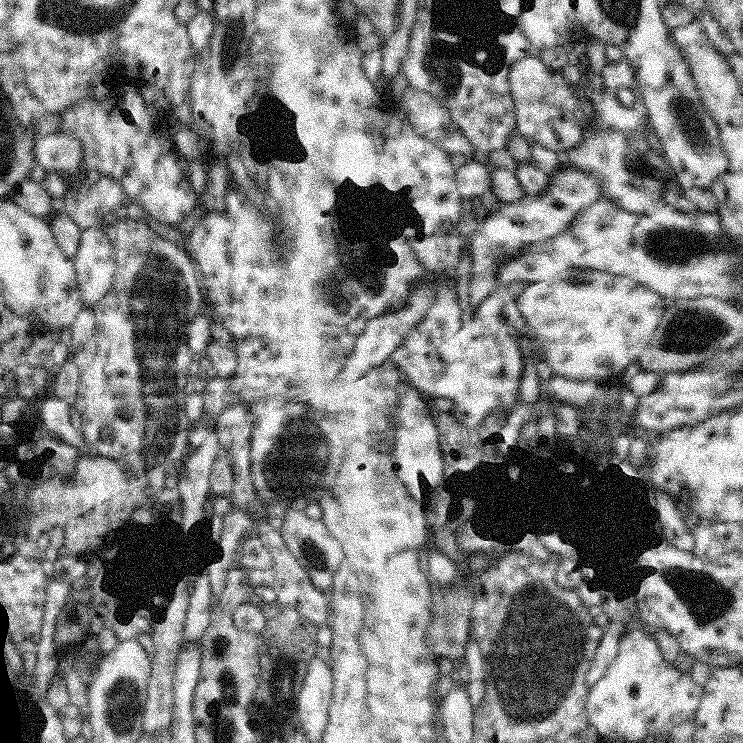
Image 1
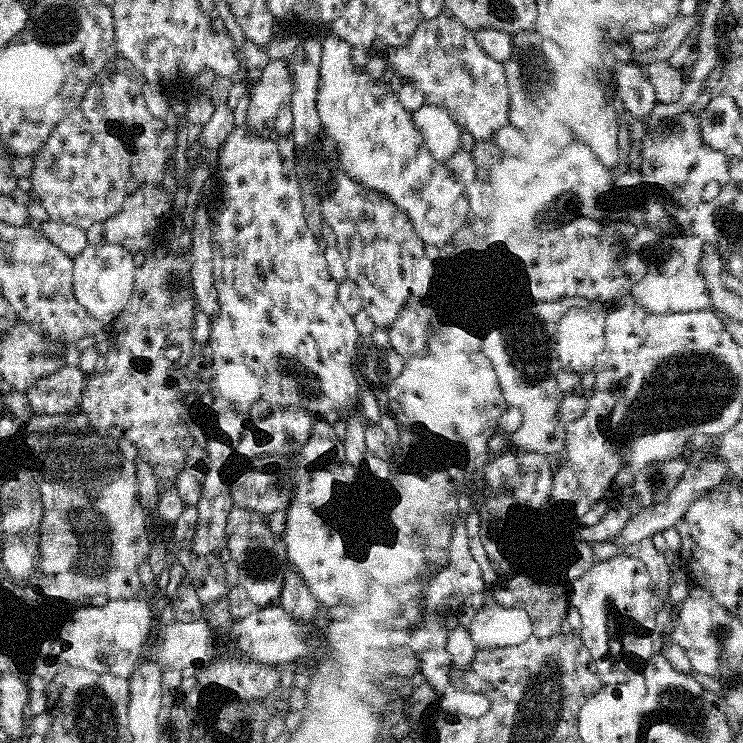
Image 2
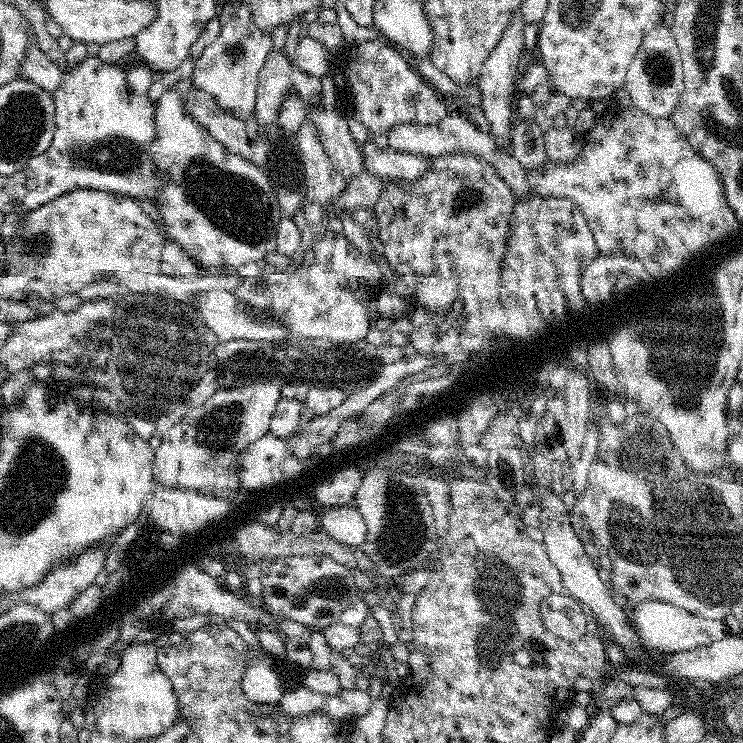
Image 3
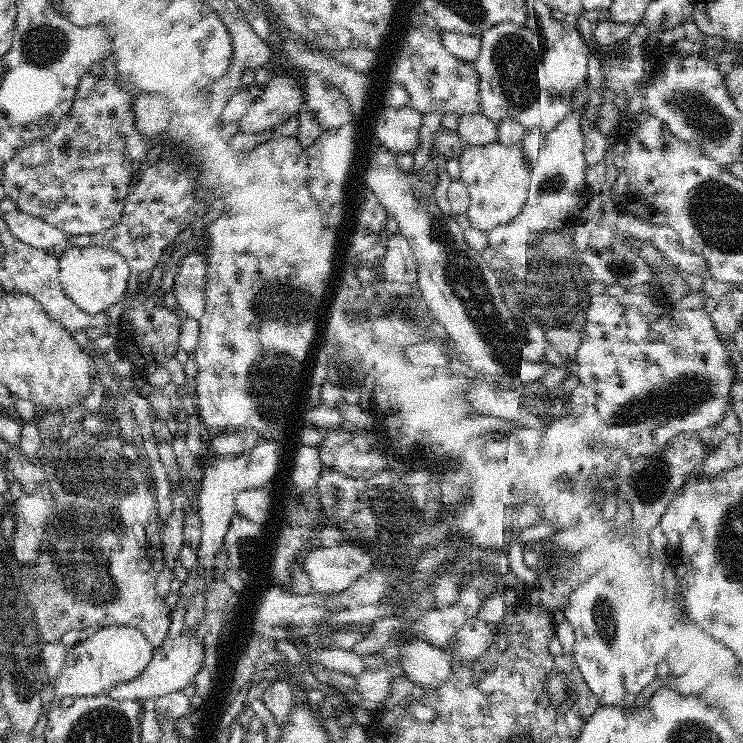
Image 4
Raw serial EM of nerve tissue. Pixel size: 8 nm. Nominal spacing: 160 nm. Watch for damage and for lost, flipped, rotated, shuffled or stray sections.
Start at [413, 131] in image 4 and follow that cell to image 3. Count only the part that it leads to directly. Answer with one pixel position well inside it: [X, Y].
[391, 163]

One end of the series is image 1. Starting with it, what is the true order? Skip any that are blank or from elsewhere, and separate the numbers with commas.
1, 2, 4, 3

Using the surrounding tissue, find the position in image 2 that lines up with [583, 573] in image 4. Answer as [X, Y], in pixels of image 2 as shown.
[582, 569]

